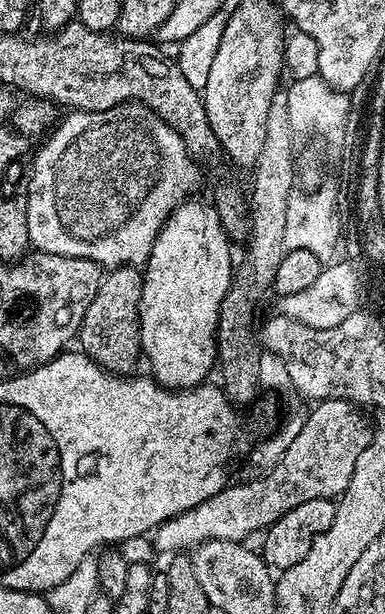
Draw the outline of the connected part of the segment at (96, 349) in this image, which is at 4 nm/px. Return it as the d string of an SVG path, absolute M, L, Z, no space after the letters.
M138 266L110 268L99 282L97 297L89 301L89 309L85 309L85 317L79 326L77 343L83 354L116 375L131 375L135 362L141 359L139 306L142 288L143 271Z

